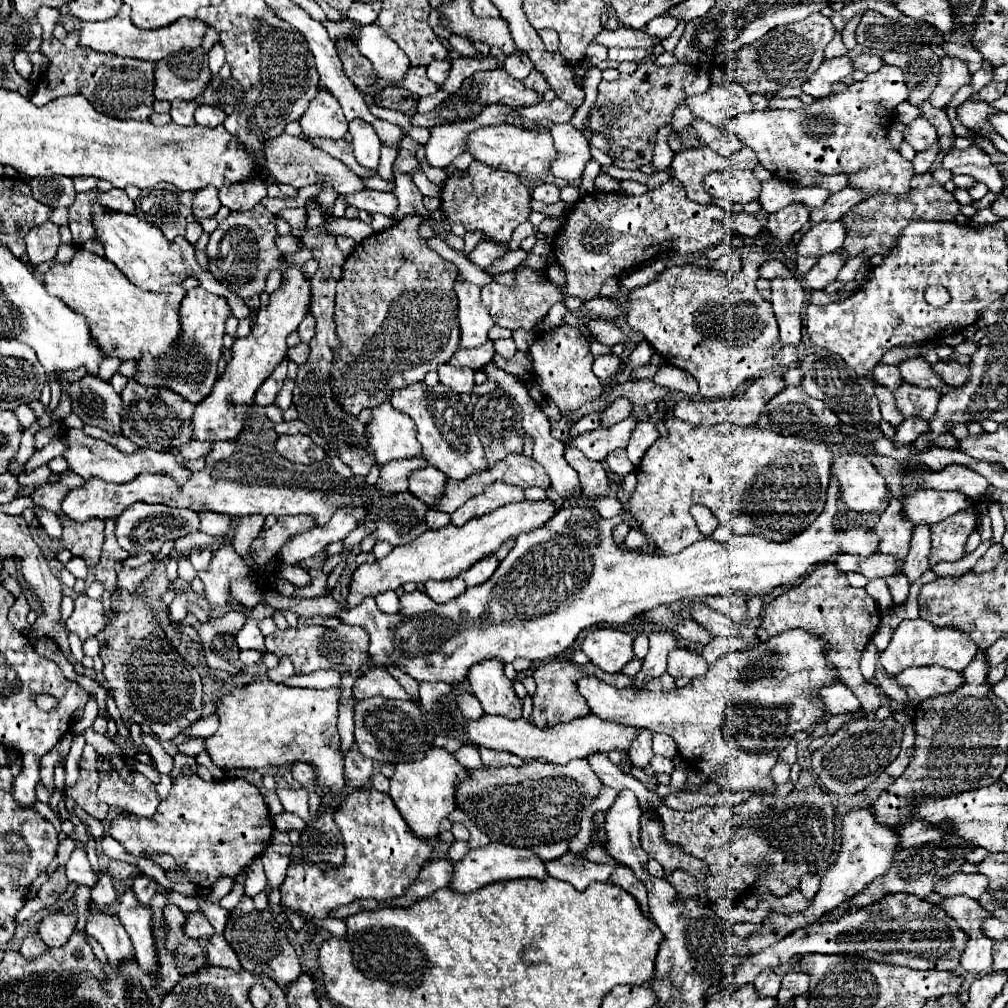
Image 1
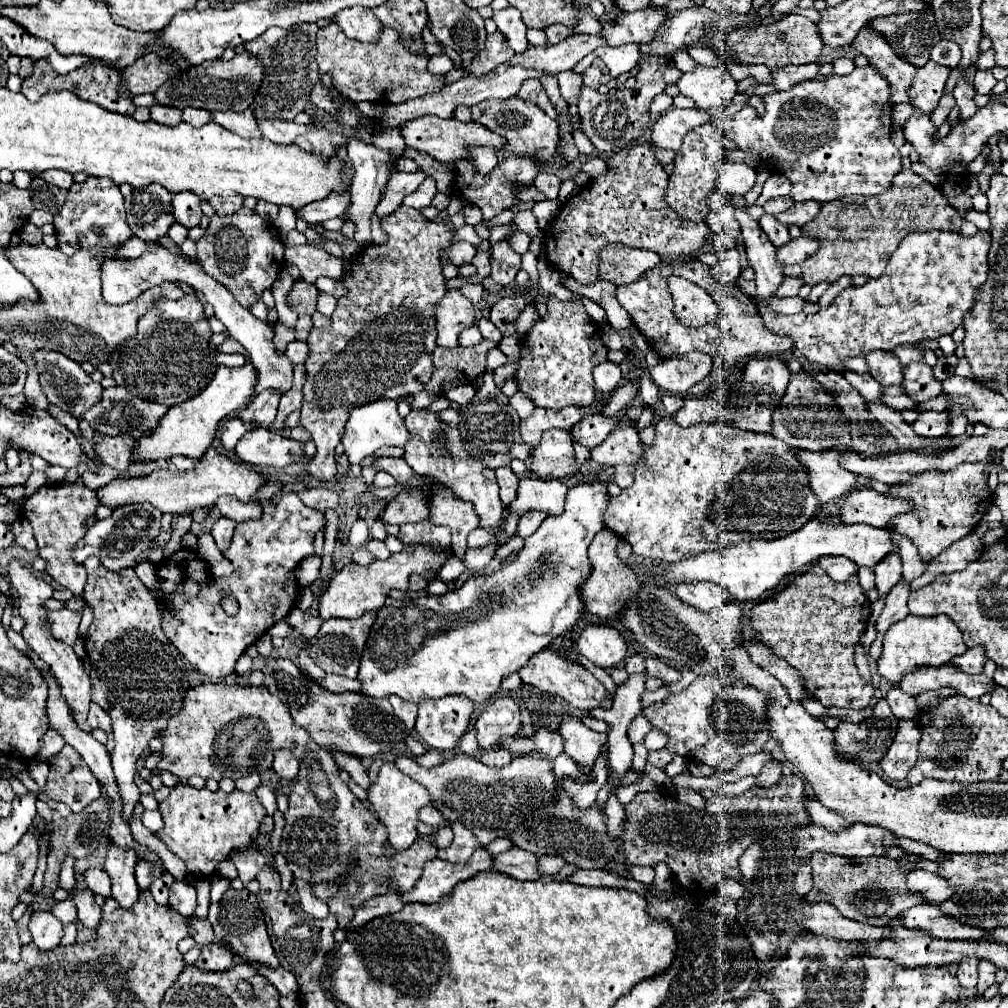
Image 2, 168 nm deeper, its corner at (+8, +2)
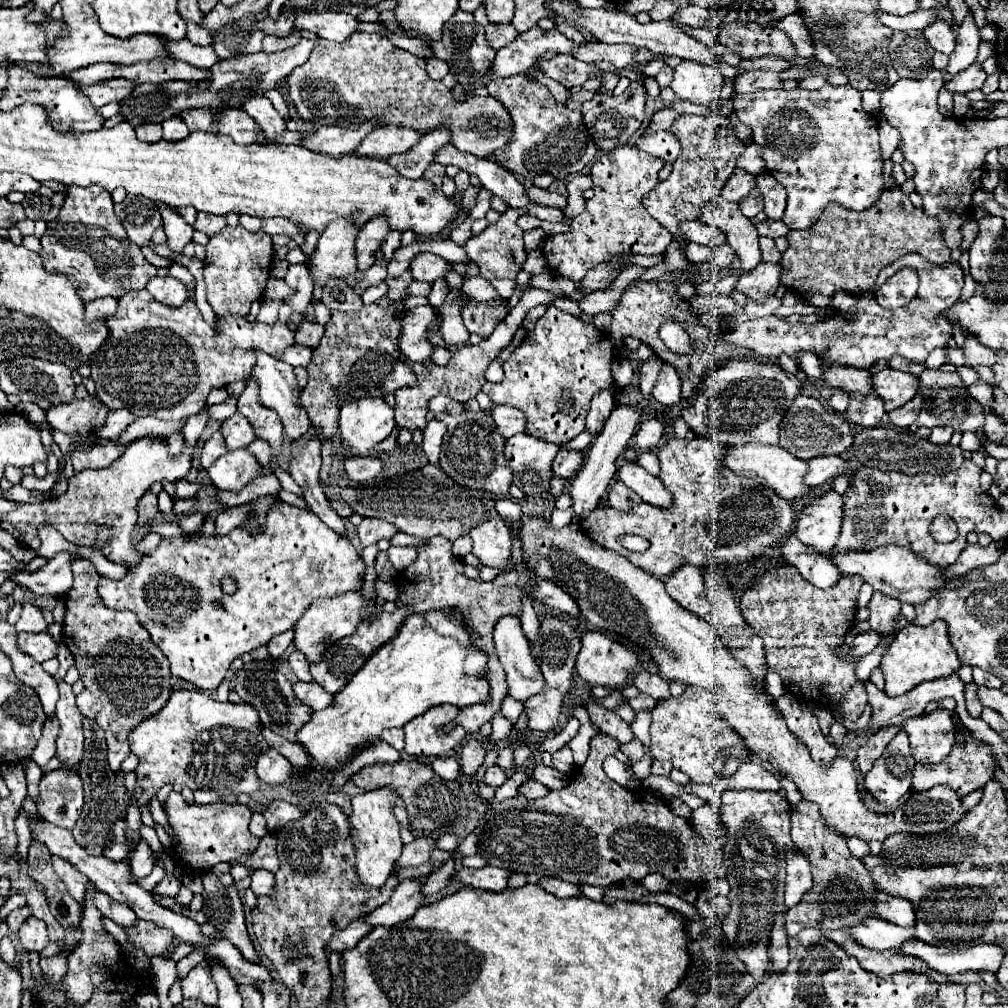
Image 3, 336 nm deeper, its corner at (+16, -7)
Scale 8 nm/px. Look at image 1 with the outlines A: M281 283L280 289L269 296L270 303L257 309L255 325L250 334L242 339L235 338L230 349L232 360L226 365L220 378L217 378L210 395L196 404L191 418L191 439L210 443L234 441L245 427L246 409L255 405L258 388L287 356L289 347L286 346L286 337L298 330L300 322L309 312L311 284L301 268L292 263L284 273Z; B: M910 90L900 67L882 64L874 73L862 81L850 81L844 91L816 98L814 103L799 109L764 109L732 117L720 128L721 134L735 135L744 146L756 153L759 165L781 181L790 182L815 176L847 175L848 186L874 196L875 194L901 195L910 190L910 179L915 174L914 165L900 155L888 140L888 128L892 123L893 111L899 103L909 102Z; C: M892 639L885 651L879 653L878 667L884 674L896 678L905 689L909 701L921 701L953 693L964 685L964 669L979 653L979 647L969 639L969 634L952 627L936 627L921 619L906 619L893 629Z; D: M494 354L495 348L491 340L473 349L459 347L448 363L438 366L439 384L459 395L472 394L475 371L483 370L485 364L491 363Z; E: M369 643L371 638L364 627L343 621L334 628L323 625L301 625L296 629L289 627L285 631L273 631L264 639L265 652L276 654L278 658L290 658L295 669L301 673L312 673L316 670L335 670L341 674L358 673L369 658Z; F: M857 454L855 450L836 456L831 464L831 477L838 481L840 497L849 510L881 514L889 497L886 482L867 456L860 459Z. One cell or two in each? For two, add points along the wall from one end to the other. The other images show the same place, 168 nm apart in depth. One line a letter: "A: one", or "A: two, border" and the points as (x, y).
A: one
B: one
C: two, border (962, 672), (940, 665), (917, 665), (902, 670), (895, 677)
D: two, border (447, 363), (455, 366), (468, 366), (474, 371)
E: one
F: one

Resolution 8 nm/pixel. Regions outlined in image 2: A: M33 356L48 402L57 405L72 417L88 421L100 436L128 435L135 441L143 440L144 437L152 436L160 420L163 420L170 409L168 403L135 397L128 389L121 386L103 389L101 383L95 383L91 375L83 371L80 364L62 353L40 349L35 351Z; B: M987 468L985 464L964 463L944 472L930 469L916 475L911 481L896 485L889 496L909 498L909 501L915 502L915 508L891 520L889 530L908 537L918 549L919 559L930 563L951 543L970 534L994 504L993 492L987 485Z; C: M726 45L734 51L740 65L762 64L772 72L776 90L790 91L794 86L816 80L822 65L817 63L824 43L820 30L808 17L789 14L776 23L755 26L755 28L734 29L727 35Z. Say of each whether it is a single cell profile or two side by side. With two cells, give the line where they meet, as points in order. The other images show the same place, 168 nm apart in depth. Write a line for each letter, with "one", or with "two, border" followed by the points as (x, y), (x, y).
A: two, border (104, 389), (102, 399), (94, 404), (83, 417)
B: one
C: two, border (816, 62), (788, 64), (772, 72)

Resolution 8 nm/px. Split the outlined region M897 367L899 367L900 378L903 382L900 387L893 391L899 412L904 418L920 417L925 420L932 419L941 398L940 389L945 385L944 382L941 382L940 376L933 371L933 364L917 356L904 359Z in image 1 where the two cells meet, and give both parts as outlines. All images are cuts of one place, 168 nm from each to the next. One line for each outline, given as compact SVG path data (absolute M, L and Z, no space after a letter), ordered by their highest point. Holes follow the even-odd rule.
M909 357L898 364L902 382L921 388L931 388L941 391L945 383L933 371L933 364L924 361L922 357Z
M906 382L901 383L893 394L899 412L904 418L920 417L925 420L932 419L941 398L940 392L936 389L915 387Z

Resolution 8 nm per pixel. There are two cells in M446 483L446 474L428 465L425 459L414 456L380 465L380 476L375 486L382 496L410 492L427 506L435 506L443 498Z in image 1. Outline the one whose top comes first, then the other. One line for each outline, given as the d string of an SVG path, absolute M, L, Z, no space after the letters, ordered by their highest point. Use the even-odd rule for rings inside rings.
M419 456L380 465L380 476L375 483L376 489L380 490L382 496L409 492L408 474L425 465L428 465L428 462Z
M425 465L411 471L408 477L409 492L427 503L427 506L435 506L439 499L443 498L447 475L436 470L436 467Z

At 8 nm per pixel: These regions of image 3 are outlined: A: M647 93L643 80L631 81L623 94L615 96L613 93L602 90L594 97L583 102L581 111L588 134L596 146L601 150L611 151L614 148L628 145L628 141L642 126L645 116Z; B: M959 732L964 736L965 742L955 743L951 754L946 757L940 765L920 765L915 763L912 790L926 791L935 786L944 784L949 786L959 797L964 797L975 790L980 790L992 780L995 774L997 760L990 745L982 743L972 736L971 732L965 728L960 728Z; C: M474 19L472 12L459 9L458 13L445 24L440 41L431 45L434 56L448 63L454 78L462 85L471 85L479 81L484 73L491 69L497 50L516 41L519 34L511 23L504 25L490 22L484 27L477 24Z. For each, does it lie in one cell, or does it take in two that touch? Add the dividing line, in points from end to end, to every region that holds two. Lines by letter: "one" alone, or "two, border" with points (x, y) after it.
A: one
B: one
C: two, border (485, 27), (485, 39), (496, 50)

